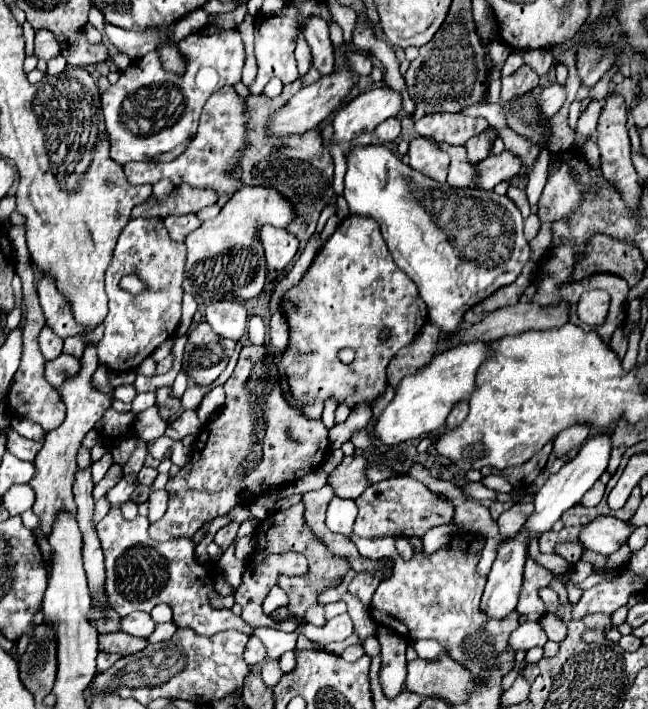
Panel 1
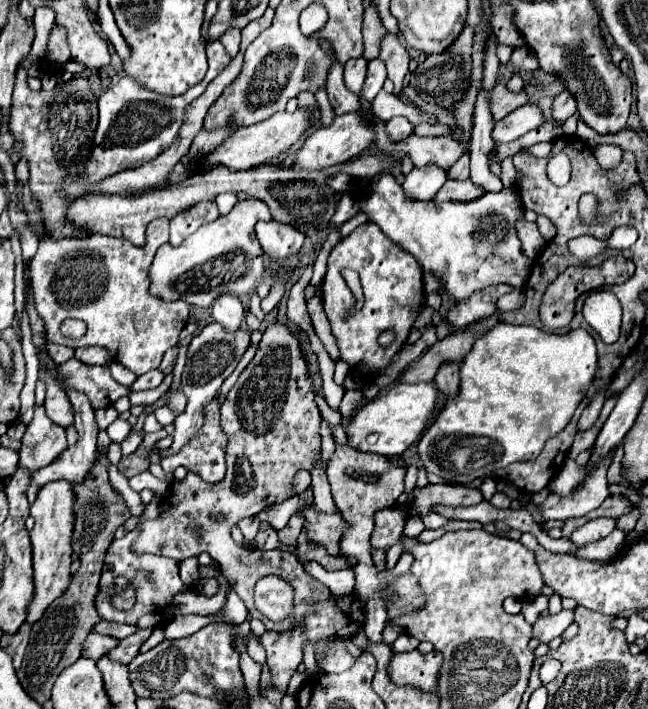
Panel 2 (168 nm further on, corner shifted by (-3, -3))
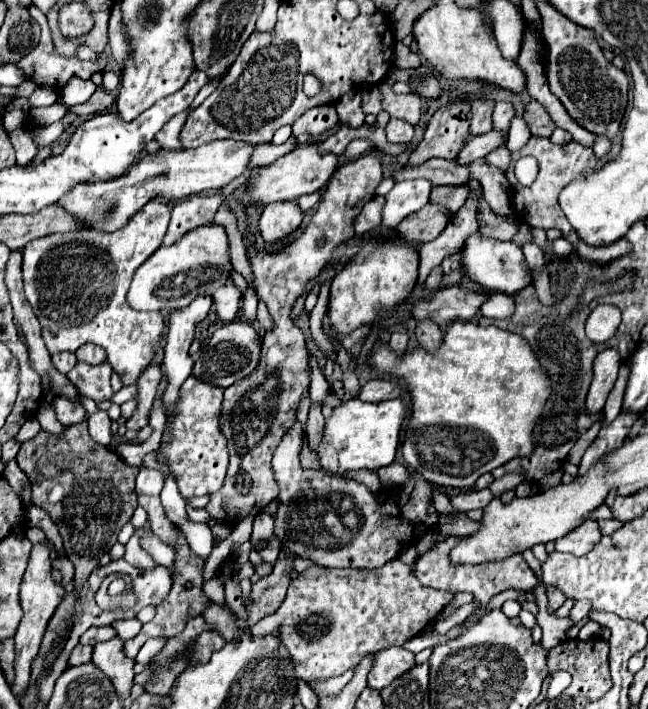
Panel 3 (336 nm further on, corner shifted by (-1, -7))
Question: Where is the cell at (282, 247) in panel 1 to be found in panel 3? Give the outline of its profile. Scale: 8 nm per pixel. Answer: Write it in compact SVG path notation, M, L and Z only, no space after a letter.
M278 201L278 203L266 205L260 217L260 231L264 241L274 243L278 239L284 239L286 235L298 229L298 225L302 223L302 217L304 213L294 201L286 201L286 203Z

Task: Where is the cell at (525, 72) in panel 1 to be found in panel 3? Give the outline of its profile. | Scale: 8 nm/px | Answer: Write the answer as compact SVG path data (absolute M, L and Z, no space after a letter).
M472 101L472 119L470 119L470 135L482 135L492 129L492 109L494 101Z

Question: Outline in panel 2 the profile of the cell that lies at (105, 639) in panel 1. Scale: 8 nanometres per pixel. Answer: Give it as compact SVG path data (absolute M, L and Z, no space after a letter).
M92 633L92 635L88 635L88 639L86 639L86 643L84 643L82 655L98 661L102 655L106 655L106 653L108 653L112 647L116 647L116 645L118 645L118 639L114 639L114 637L110 637L110 635Z

